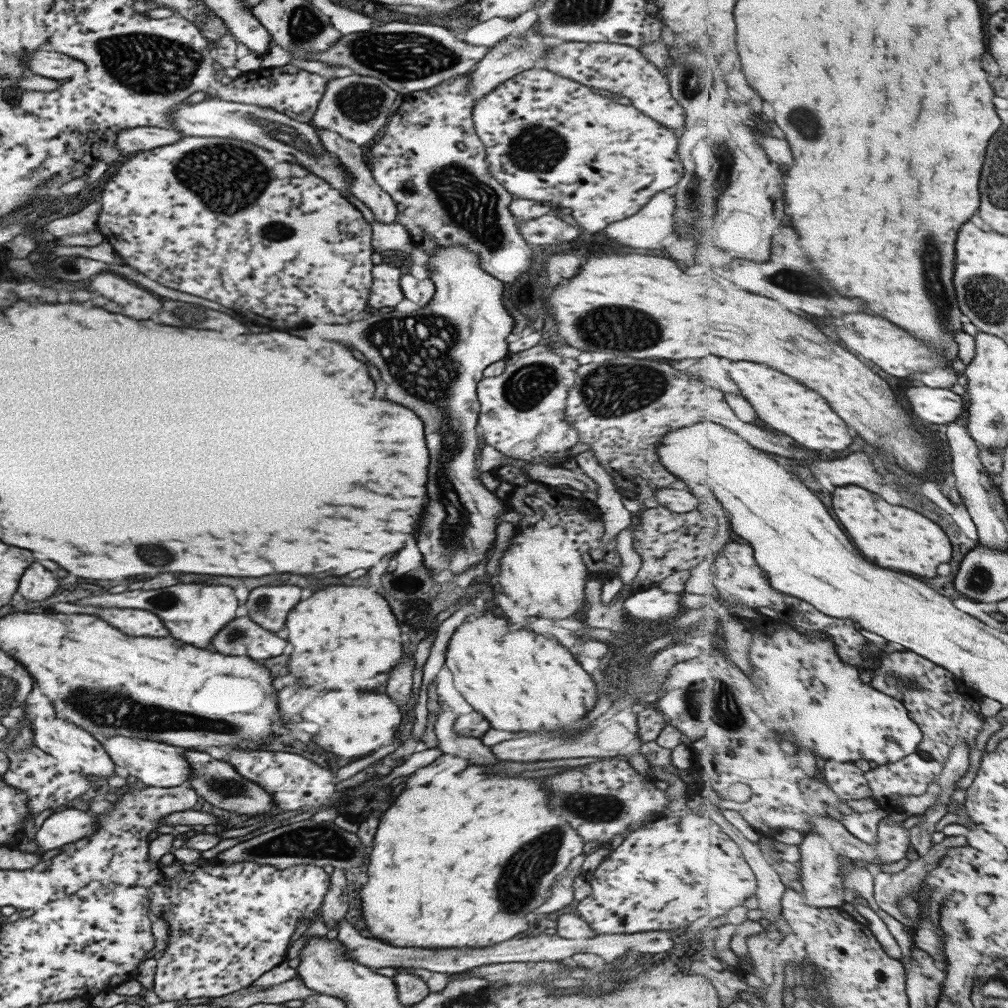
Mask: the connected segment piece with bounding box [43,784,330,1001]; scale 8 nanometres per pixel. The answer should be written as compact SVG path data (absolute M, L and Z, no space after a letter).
M188 784L180 785L177 787L146 787L141 791L130 791L124 792L123 795L119 796L118 803L112 809L102 814L94 814L97 818L97 824L95 827L97 831L88 838L82 840L76 840L70 844L65 844L61 849L62 853L54 856L51 859L50 865L43 871L44 876L48 876L54 884L56 890L59 892L64 892L66 895L74 894L78 892L81 888L88 886L92 882L100 882L104 886L108 884L120 884L120 886L130 886L130 887L142 887L144 891L147 892L149 896L149 901L151 902L151 908L149 908L151 919L157 920L162 918L168 926L168 944L164 950L164 955L157 960L157 967L154 977L154 992L158 995L158 998L161 998L163 1001L166 1000L182 1000L183 998L218 998L231 992L236 992L241 988L250 987L252 982L257 978L260 978L264 972L272 970L274 966L278 966L281 962L287 958L288 946L290 946L290 938L296 930L296 924L300 920L306 920L308 925L312 923L312 918L316 913L321 913L321 906L324 900L324 895L328 892L330 888L330 870L323 868L321 866L314 866L313 864L297 864L296 866L291 866L290 868L285 868L284 870L278 870L275 866L270 866L269 864L256 864L255 862L237 862L236 864L231 864L230 866L224 866L219 864L217 861L209 861L200 857L194 862L182 862L174 860L168 865L164 865L157 860L156 862L150 862L148 860L149 855L149 840L148 835L156 830L161 824L161 820L166 815L171 815L175 812L182 812L188 809L191 809L196 802L198 802L199 794L196 794L196 791L190 787Z

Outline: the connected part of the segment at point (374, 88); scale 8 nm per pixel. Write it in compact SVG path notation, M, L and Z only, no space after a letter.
M353 75L333 78L325 84L325 91L318 103L311 123L314 128L336 132L346 140L357 145L368 146L378 136L380 128L386 127L390 116L390 106L397 96L382 80L371 76Z

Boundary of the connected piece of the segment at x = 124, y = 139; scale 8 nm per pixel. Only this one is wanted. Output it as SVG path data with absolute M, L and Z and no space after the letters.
M138 126L137 128L126 128L118 132L115 146L118 147L120 155L126 158L135 152L150 151L161 146L172 144L182 140L176 128L157 128L156 126Z

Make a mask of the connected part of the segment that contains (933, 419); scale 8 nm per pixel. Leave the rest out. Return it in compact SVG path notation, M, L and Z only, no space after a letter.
M910 388L908 400L919 418L933 425L956 422L958 418L962 418L962 412L966 408L962 395L948 388Z

